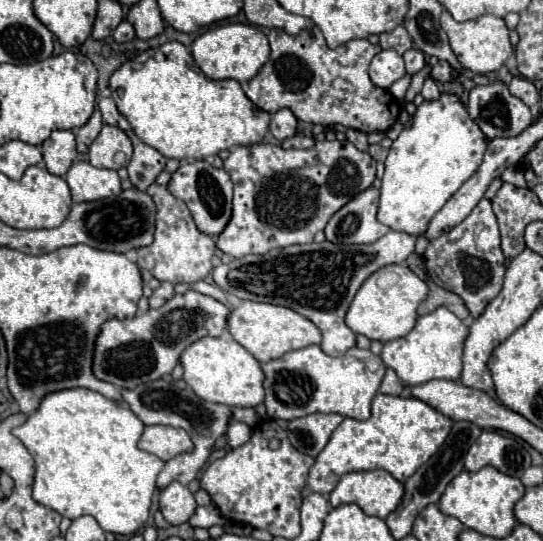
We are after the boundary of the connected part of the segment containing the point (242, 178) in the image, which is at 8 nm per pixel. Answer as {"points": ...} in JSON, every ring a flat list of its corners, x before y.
{"points":[[316,141,316,145,312,149,282,149,282,147,276,147,276,145,270,145,270,143,256,143,256,145,246,145,246,147,236,147,232,149,230,157,224,161,224,171,230,175,232,183,234,183,234,201,232,201,232,215,230,215,230,221,226,223,226,229,216,237,216,247,230,255,230,257,244,257,244,255,262,255,262,253,268,253,270,249,276,249,276,247,288,247,288,245,296,245,296,243,310,243,314,241,314,235,316,231,324,229,328,219,342,207,346,205,352,197,356,197,360,191,368,189,372,185,372,181,376,179,376,161,370,157,370,153,366,151,358,151,350,141]]}

